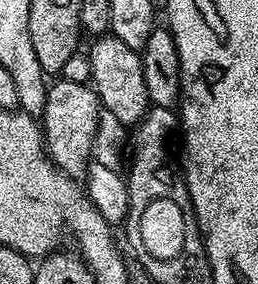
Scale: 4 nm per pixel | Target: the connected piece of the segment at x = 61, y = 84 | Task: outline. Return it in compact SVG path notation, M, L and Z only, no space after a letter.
M57 78L45 89L45 108L39 117L45 151L56 168L75 181L84 181L85 173L89 171L97 119L101 111L103 109L97 94L89 84L67 82Z

